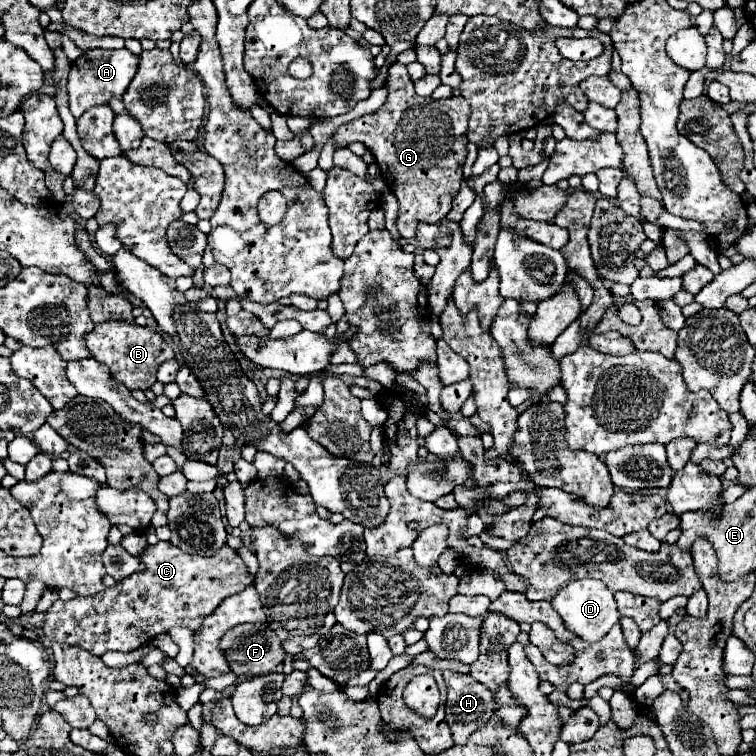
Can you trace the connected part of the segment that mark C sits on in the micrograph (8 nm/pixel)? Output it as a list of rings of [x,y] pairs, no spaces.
[[[158,542],[144,548],[140,562],[146,566],[144,572],[136,572],[96,596],[76,596],[68,602],[56,600],[42,624],[46,638],[80,646],[94,656],[102,656],[108,650],[132,652],[172,626],[186,626],[196,634],[202,620],[226,596],[244,590],[254,580],[230,546],[222,546],[218,554],[206,558],[190,556],[172,542]]]

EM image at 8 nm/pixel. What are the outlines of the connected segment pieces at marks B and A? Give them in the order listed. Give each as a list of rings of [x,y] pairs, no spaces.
[[[104,320],[102,324],[96,324],[94,330],[84,336],[84,340],[92,358],[106,364],[112,380],[124,384],[128,390],[148,390],[156,382],[156,370],[160,364],[176,358],[170,342],[166,342],[162,334],[126,320]]]
[[[94,48],[86,50],[78,60],[72,62],[70,76],[68,76],[68,96],[70,96],[70,110],[74,118],[80,118],[86,110],[94,106],[108,104],[110,98],[118,96],[122,98],[130,80],[134,78],[134,72],[138,68],[138,56],[134,56],[130,50],[104,50]]]

